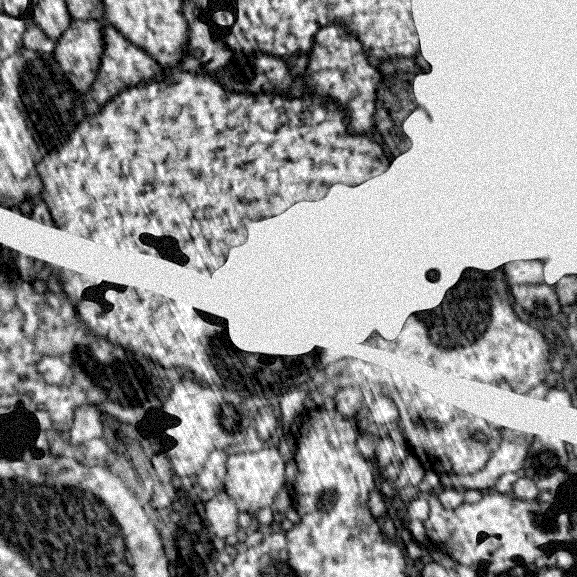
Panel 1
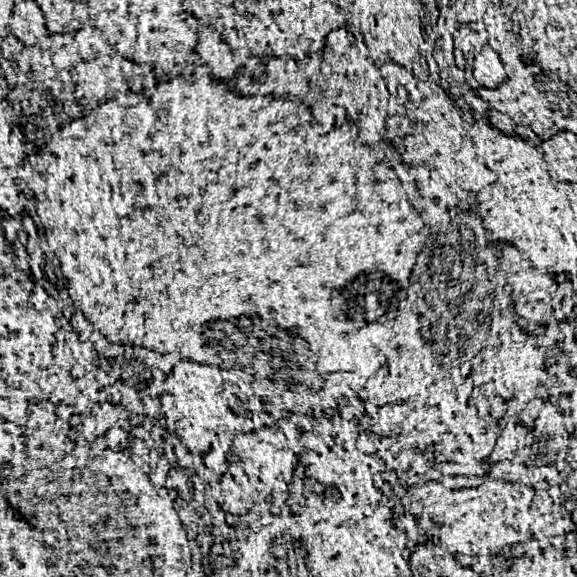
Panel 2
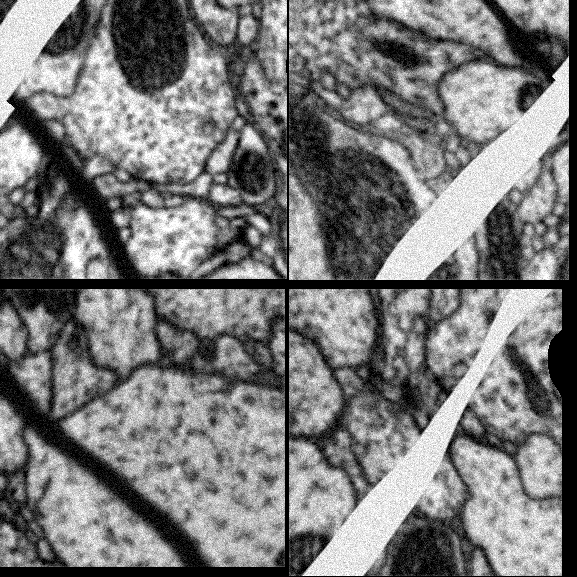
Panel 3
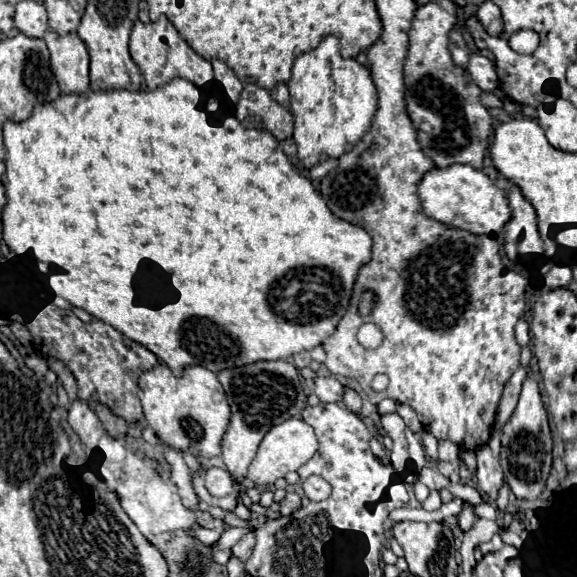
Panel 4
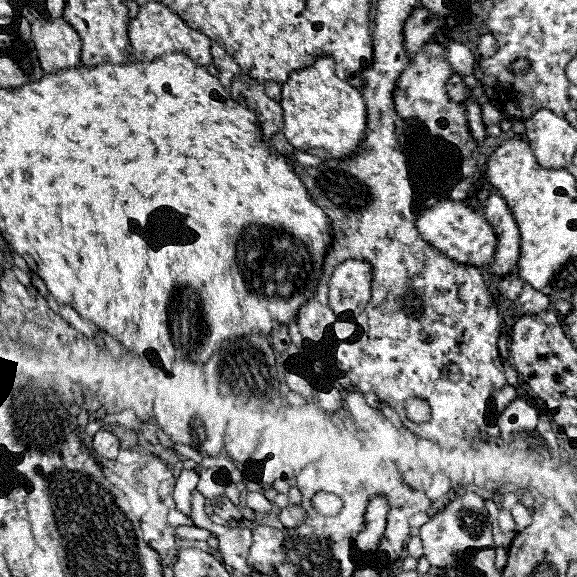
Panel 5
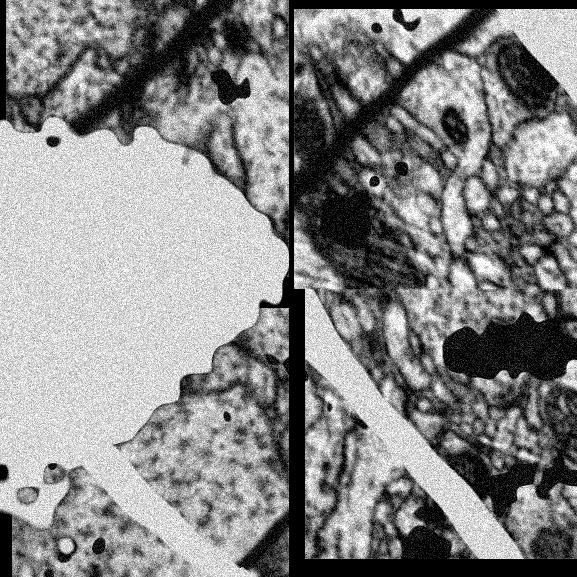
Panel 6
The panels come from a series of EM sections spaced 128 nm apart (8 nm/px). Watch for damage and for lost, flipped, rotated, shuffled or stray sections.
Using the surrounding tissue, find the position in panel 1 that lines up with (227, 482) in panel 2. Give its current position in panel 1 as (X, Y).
(213, 500)

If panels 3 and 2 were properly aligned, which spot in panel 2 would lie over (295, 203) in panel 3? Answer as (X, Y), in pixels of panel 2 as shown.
(16, 517)

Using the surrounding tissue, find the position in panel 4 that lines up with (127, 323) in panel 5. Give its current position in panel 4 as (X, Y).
(123, 320)

